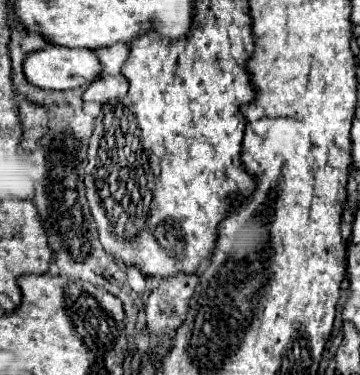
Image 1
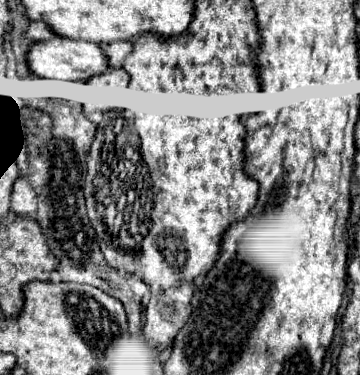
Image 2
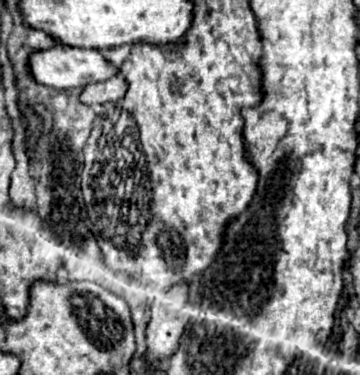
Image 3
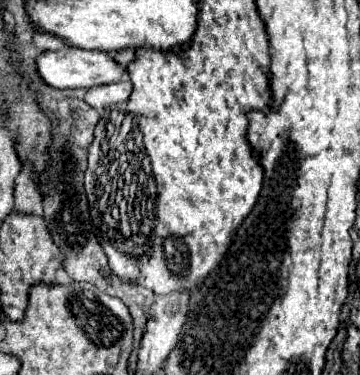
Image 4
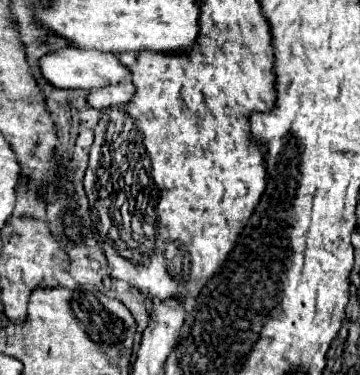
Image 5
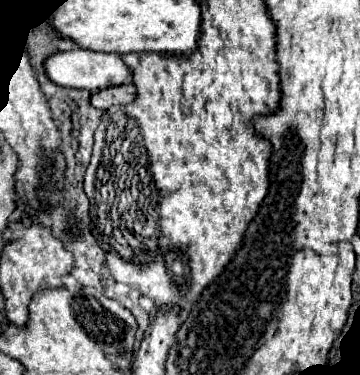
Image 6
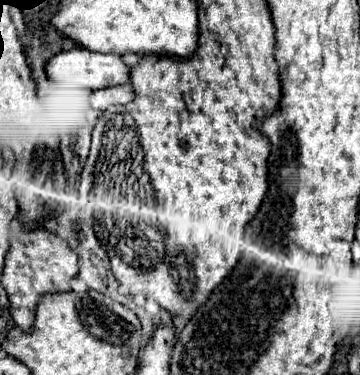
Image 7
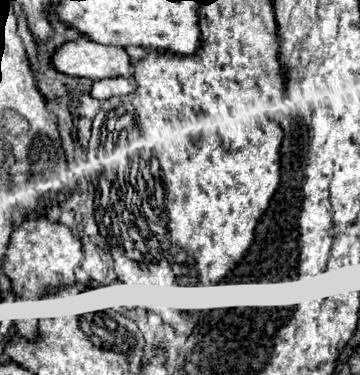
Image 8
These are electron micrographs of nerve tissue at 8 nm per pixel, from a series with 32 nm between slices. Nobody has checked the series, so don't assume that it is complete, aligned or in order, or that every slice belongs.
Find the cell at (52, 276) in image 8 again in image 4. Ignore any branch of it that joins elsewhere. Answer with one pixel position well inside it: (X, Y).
(25, 255)

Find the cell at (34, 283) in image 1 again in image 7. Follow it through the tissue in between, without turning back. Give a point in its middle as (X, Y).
(82, 345)

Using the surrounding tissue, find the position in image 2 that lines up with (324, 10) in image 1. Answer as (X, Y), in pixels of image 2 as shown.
(324, 4)

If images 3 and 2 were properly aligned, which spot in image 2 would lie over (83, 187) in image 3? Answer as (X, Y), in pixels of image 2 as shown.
(86, 198)

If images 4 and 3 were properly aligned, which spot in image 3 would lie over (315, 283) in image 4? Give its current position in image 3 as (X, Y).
(312, 282)

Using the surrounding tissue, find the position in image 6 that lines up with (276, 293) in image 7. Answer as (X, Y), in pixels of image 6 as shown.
(272, 293)

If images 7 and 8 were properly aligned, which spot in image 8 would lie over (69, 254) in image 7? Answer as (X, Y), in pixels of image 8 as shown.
(70, 239)

